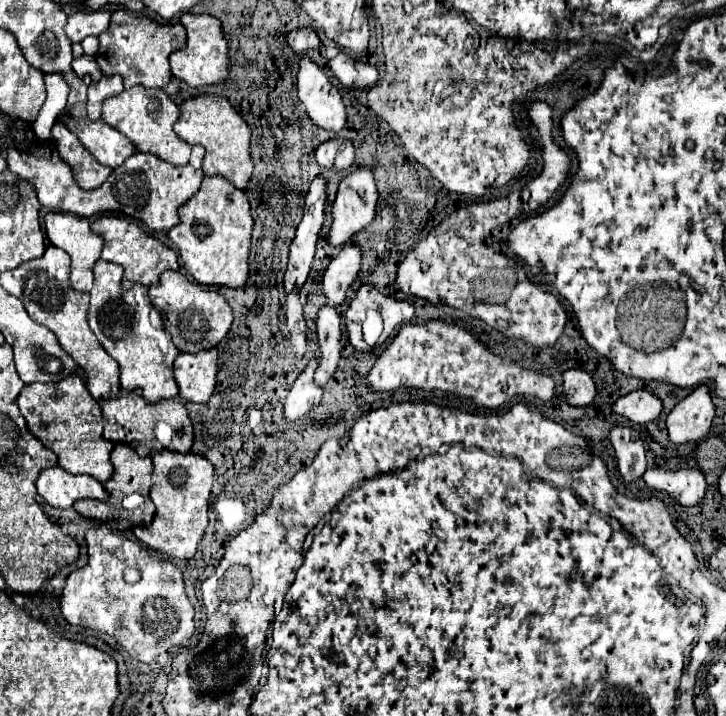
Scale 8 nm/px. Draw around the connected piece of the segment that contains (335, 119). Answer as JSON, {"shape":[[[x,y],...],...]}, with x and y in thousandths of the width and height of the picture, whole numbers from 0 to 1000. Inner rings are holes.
{"shape":[[[427,78],[413,84],[408,120],[410,137],[421,148],[433,173],[457,184],[468,184],[477,176],[477,156],[468,126],[457,117],[449,98],[441,95]]]}

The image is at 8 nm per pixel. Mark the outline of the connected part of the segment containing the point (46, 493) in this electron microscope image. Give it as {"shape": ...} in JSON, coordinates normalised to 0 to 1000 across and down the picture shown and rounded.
{"shape":[[[66,654],[55,659],[50,670],[52,690],[74,709],[96,709],[105,698],[113,696],[129,696],[129,698],[146,698],[149,687],[132,668],[118,662],[96,662],[88,654]]]}

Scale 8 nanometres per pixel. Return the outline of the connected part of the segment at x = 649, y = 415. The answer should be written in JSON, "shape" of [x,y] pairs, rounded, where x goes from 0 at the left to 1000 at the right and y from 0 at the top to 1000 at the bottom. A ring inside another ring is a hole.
{"shape":[[[873,545],[851,556],[851,561],[846,564],[846,575],[854,581],[862,581],[876,592],[890,592],[909,581],[912,559],[895,545]]]}

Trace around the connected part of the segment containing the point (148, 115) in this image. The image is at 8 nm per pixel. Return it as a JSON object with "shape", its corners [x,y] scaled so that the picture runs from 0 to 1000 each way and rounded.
{"shape":[[[182,120],[179,126],[171,126],[143,140],[140,148],[140,168],[154,179],[165,182],[171,190],[176,190],[187,201],[190,212],[212,215],[226,226],[256,229],[262,223],[262,204],[240,184],[242,162],[248,162],[248,148],[240,145],[223,123]]]}

